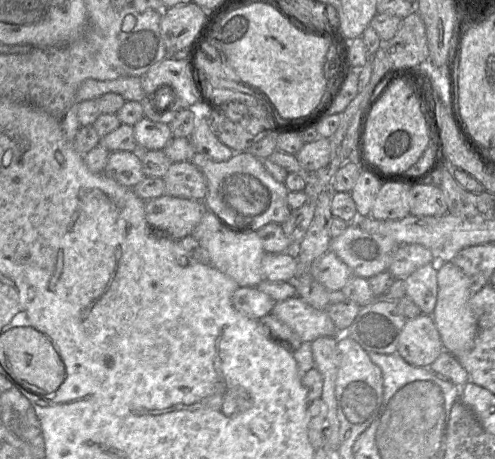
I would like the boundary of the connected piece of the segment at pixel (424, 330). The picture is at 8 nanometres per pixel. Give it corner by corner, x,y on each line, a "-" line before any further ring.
421,314
407,319
398,339
397,354
407,363
428,367
438,358
444,347
431,315

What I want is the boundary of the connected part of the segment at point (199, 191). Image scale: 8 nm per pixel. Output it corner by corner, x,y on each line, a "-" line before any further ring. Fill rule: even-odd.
191,161
172,162
162,178
167,195
198,201
207,195
206,178

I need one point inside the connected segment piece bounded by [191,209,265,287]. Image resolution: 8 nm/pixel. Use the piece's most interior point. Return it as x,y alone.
238,253

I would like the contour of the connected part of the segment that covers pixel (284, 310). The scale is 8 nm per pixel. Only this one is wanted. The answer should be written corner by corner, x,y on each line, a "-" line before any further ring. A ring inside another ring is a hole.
298,295
277,301
270,314
286,324
302,340
311,343
319,337
336,337
338,330
325,310
308,305

